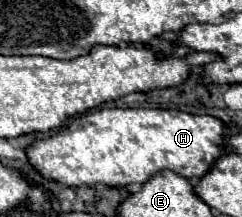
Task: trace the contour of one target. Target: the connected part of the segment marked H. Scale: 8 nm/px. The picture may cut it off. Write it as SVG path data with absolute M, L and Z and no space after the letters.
M96 109L74 117L64 129L46 139L38 139L26 147L30 167L48 181L68 187L92 187L96 183L108 187L142 185L152 175L170 169L180 177L198 179L224 153L224 123L208 115L190 115L176 109Z

